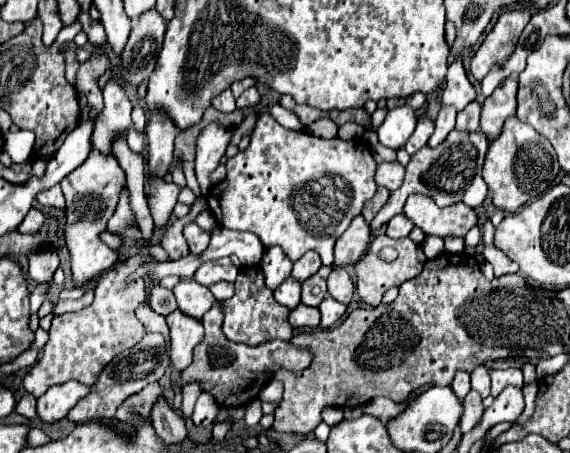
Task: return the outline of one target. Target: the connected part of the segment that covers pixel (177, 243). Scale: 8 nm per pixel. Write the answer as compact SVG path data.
M205 200L193 202L191 212L189 212L185 218L179 218L179 220L175 220L171 226L167 226L165 236L163 236L163 240L161 240L161 246L167 250L167 254L169 254L171 260L179 260L181 256L187 256L187 254L189 254L187 242L185 242L185 238L183 238L183 226L189 224L189 222L201 212L201 208L207 208Z

